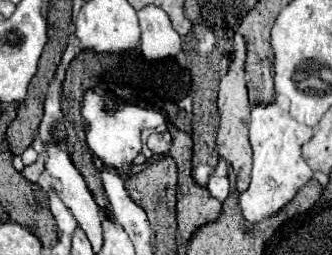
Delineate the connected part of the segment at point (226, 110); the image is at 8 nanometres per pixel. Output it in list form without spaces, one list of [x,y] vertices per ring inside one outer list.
[[[237,32],[235,40],[233,40],[233,60],[229,64],[229,72],[221,78],[221,86],[219,86],[219,116],[221,116],[221,122],[219,122],[219,128],[217,128],[217,148],[219,148],[219,154],[235,170],[239,192],[247,190],[249,178],[251,178],[251,140],[247,138],[247,126],[251,124],[251,106],[267,106],[251,104],[251,100],[247,100],[248,89],[245,88],[245,80],[243,80],[243,64],[245,64],[245,40]]]

